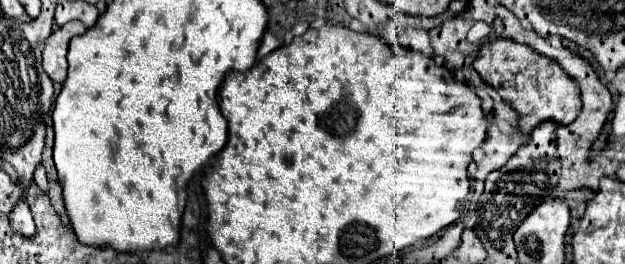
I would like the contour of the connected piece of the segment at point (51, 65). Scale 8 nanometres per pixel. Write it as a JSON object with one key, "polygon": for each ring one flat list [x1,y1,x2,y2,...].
{"polygon":[[66,23,62,25,58,31,54,31,48,39,46,39,46,47,44,47,44,71,48,73,48,77,52,81,62,83,66,79,66,51,68,51,68,43,72,37,82,35,86,31,84,23]]}

